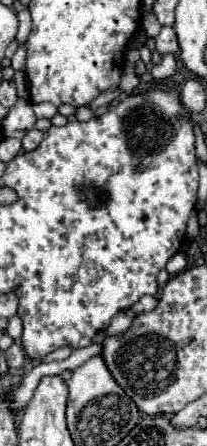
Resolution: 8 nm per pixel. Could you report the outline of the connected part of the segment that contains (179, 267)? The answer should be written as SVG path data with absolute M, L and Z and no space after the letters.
M177 252L167 263L166 270L170 275L182 272L187 267L187 253Z

